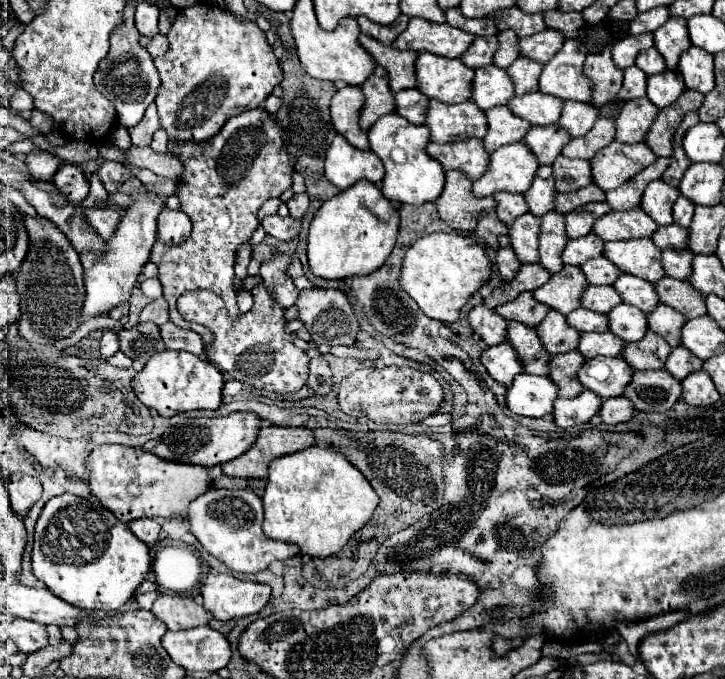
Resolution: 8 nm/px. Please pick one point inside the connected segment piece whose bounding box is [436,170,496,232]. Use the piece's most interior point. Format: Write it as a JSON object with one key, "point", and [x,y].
{"point":[457,205]}

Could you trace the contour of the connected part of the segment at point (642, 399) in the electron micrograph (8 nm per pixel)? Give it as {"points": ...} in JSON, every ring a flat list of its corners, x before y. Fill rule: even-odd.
{"points":[[636,370,624,390,624,396,642,412,666,412,680,400,680,394,682,384,668,370]]}

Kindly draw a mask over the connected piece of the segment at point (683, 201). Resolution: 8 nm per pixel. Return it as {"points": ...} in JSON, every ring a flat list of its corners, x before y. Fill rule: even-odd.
{"points":[[680,196,674,204,674,222,688,228,692,222,692,216,694,216,694,206,696,204,692,200,688,200,686,196]]}

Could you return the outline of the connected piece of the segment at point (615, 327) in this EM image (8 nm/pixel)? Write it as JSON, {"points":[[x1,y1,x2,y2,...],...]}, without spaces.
{"points":[[618,304,612,312,608,312,608,322,610,330,624,342,638,342,648,332,646,314,630,304]]}

